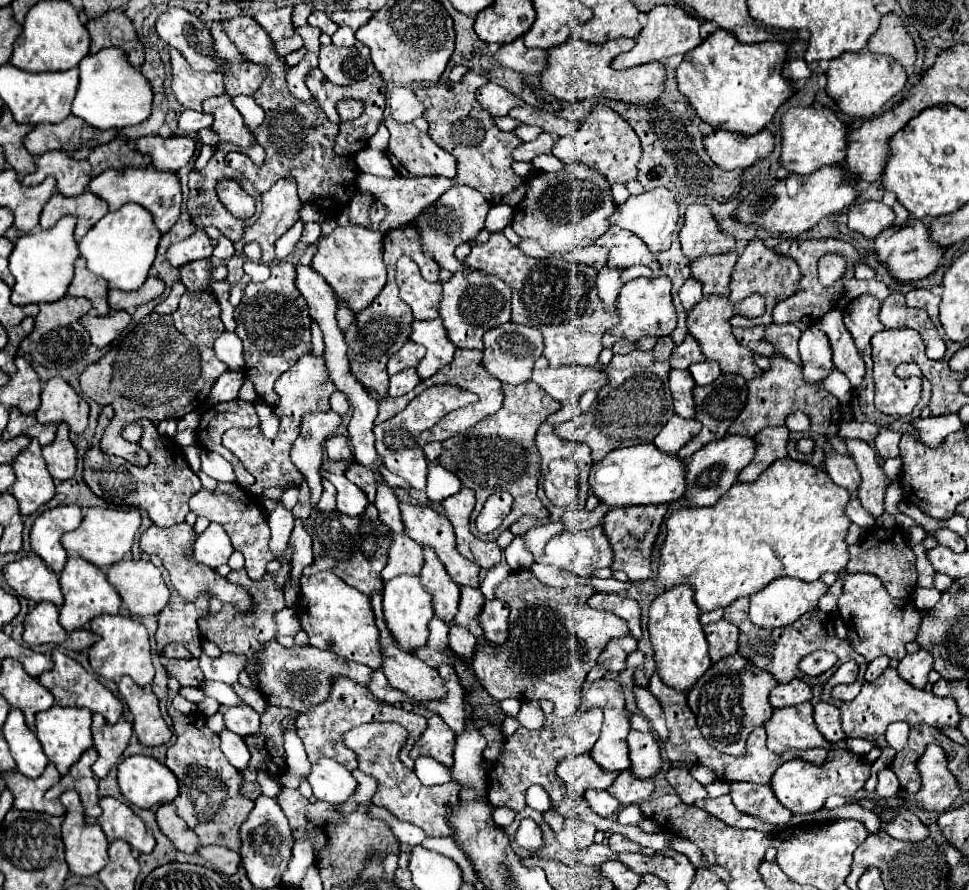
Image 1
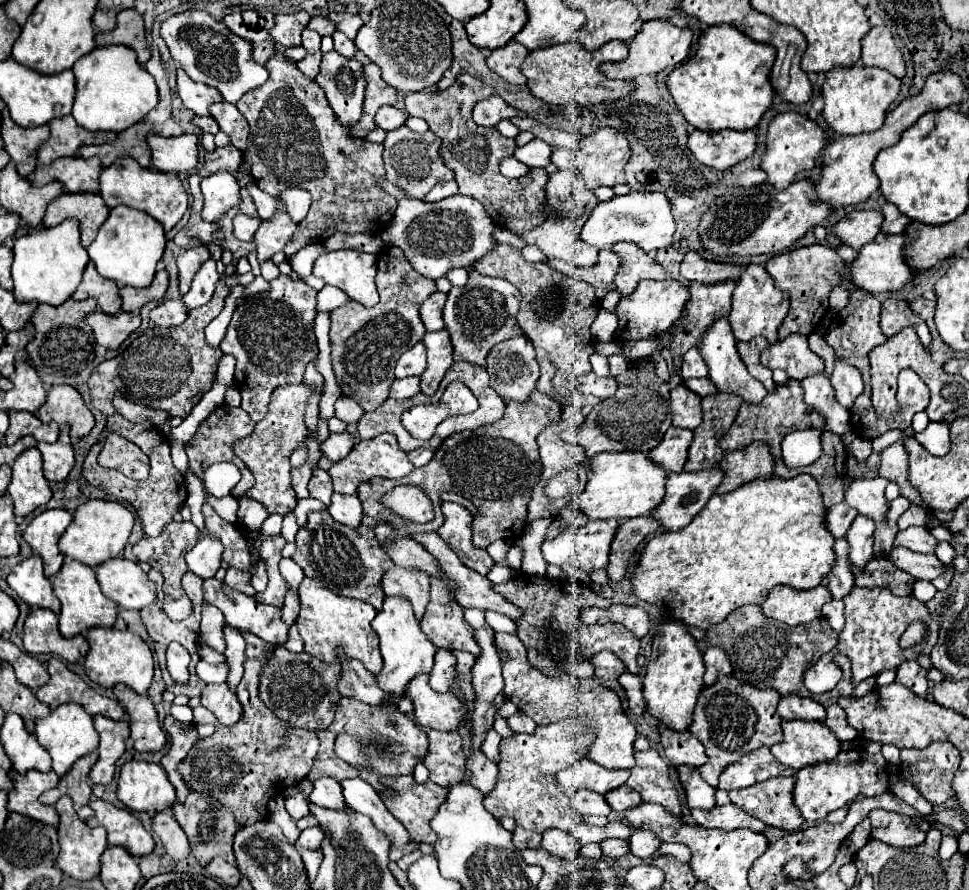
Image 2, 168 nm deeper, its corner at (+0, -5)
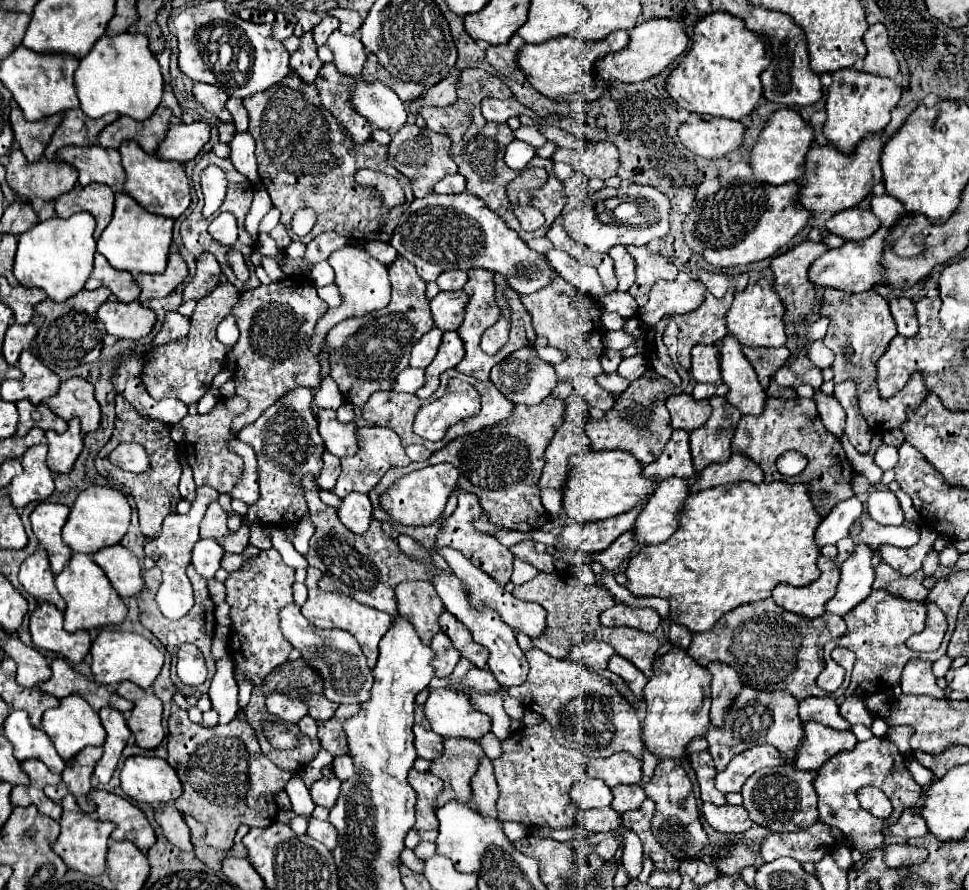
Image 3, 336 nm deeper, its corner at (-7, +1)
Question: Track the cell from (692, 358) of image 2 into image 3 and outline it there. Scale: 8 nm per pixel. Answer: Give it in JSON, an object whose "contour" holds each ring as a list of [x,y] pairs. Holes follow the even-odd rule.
{"contour":[[[694,346],[692,350],[692,376],[696,382],[720,384],[720,366],[718,366],[718,346]]]}

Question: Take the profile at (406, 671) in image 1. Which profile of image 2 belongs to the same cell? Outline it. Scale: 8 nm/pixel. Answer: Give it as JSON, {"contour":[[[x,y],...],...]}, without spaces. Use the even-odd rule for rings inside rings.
{"contour":[[[417,676],[407,686],[407,698],[415,704],[417,724],[423,728],[453,732],[465,720],[465,704],[453,694],[439,694],[429,686],[429,676]]]}

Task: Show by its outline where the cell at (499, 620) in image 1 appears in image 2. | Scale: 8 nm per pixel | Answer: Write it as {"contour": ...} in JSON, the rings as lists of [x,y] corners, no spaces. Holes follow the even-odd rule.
{"contour":[[[495,634],[495,640],[499,640],[499,648],[507,652],[507,662],[505,660],[501,662],[503,662],[503,678],[505,678],[503,692],[509,702],[513,702],[527,716],[531,716],[537,724],[557,722],[559,716],[571,716],[571,714],[575,718],[587,720],[591,728],[595,728],[595,742],[589,746],[589,752],[587,752],[589,760],[599,762],[607,768],[633,768],[635,766],[633,742],[637,738],[637,730],[627,720],[621,708],[621,700],[613,690],[595,682],[595,678],[581,680],[573,674],[549,678],[529,664],[525,646],[521,644],[517,636]]]}

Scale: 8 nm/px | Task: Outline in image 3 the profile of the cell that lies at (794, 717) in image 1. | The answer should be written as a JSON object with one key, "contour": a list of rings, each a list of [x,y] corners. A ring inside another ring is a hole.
{"contour":[[[804,722],[802,728],[804,740],[794,758],[794,766],[798,770],[818,770],[834,754],[852,750],[858,742],[850,730],[834,730],[816,722]]]}

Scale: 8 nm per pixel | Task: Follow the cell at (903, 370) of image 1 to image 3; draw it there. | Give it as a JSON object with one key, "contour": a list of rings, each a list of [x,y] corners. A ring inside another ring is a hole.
{"contour":[[[826,288],[822,296],[822,314],[830,316],[828,334],[824,336],[824,344],[834,352],[836,360],[832,364],[834,382],[842,382],[846,378],[854,378],[858,382],[858,402],[862,416],[868,426],[876,434],[884,434],[888,430],[900,428],[908,422],[908,410],[916,410],[920,402],[926,400],[928,390],[923,376],[915,372],[906,386],[892,398],[882,400],[876,388],[876,362],[880,354],[886,352],[890,340],[896,336],[896,322],[890,316],[890,308],[886,298],[878,292],[868,290],[862,294],[848,294],[834,288]]]}

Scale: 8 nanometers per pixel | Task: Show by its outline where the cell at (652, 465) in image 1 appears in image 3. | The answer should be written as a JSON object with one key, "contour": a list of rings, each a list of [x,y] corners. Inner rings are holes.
{"contour":[[[602,450],[588,452],[570,458],[570,476],[564,486],[564,512],[576,522],[606,520],[626,510],[632,510],[638,502],[650,500],[656,490],[656,482],[642,474],[642,462],[634,460],[626,450]]]}

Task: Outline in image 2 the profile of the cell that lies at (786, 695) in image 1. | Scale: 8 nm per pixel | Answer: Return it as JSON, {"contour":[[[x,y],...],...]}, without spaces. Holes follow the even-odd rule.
{"contour":[[[785,696],[779,702],[779,714],[783,720],[815,720],[825,722],[825,708],[813,698]]]}

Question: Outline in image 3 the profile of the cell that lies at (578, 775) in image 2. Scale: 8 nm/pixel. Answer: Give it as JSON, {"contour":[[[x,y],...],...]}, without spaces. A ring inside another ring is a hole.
{"contour":[[[618,752],[610,758],[588,760],[586,774],[604,780],[610,788],[618,784],[638,784],[642,780],[642,762],[626,752]]]}

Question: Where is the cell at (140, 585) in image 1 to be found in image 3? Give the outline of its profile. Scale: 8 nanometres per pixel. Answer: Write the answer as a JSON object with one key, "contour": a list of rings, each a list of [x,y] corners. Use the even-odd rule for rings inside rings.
{"contour":[[[122,544],[102,548],[98,554],[94,554],[94,562],[104,570],[120,598],[126,600],[130,596],[138,596],[144,590],[140,562],[136,554]]]}

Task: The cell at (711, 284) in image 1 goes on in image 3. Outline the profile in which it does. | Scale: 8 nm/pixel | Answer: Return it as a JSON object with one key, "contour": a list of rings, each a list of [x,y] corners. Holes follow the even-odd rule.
{"contour":[[[706,292],[706,300],[690,314],[674,316],[674,322],[680,328],[678,334],[678,362],[688,370],[690,350],[696,344],[716,344],[726,336],[726,312],[732,306],[734,294],[724,298],[714,298]]]}

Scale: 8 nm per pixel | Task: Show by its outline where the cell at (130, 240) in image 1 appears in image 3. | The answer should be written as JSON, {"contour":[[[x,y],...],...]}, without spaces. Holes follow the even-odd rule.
{"contour":[[[116,192],[114,216],[98,240],[98,252],[110,262],[110,266],[126,270],[130,274],[164,272],[168,260],[168,248],[172,244],[172,226],[174,220],[150,214],[128,194]]]}

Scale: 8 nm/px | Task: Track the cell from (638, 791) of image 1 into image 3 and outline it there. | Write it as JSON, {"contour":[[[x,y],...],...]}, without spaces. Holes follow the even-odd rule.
{"contour":[[[634,784],[634,786],[614,786],[612,794],[614,794],[612,808],[618,814],[628,812],[628,810],[636,810],[646,800],[646,794],[638,784]]]}

